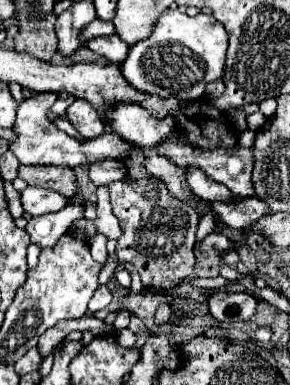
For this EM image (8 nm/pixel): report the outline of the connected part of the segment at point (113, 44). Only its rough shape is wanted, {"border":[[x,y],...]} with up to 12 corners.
{"border":[[118,35],[96,37],[84,47],[120,63],[128,45]]}

